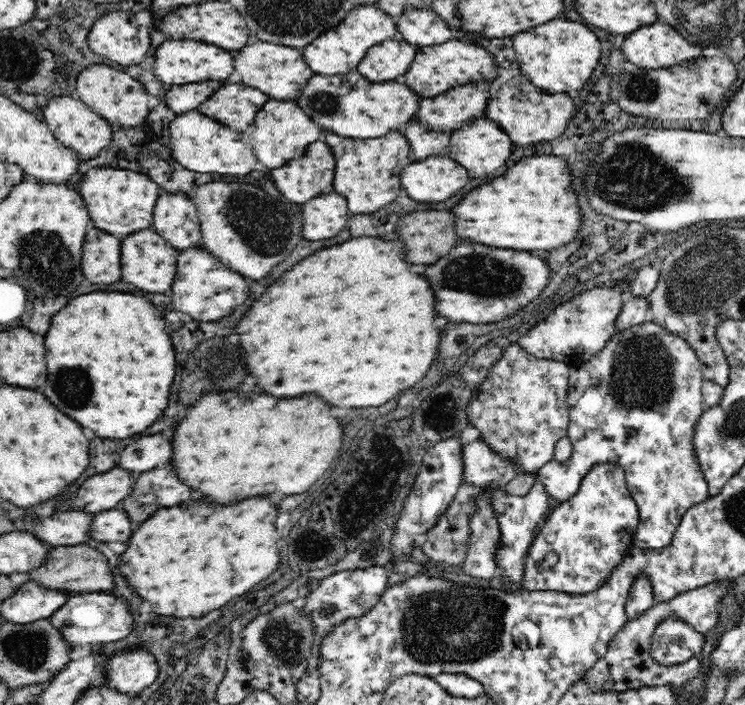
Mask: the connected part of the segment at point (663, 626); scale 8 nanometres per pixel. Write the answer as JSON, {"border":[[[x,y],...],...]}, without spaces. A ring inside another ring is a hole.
{"border":[[[662,618],[653,630],[651,636],[650,654],[651,658],[662,666],[676,666],[698,656],[704,648],[704,633],[698,632],[690,622],[682,621],[682,618]]]}

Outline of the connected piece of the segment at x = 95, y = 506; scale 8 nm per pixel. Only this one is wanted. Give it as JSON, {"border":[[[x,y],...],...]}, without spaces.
{"border":[[[116,466],[104,473],[90,476],[75,492],[74,510],[96,514],[114,509],[130,494],[133,474]]]}

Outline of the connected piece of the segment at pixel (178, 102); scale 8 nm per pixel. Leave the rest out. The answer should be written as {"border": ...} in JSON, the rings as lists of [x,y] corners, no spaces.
{"border":[[[212,80],[200,82],[200,84],[172,86],[167,90],[165,99],[168,107],[179,115],[186,110],[196,110],[196,106],[212,96],[220,86],[222,86],[220,82],[212,82]]]}

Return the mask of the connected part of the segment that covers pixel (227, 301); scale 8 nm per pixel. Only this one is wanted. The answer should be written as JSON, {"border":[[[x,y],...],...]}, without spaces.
{"border":[[[186,248],[178,254],[178,274],[172,284],[172,304],[182,310],[190,312],[194,318],[200,320],[216,320],[224,318],[242,304],[248,296],[248,286],[244,278],[232,270],[228,270],[222,262],[200,248]]]}

